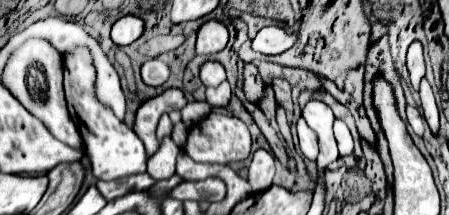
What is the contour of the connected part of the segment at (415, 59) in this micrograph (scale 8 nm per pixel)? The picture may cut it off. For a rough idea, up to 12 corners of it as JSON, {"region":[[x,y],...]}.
{"region":[[421,42],[407,50],[407,68],[411,84],[417,90],[425,76],[425,60]]}

